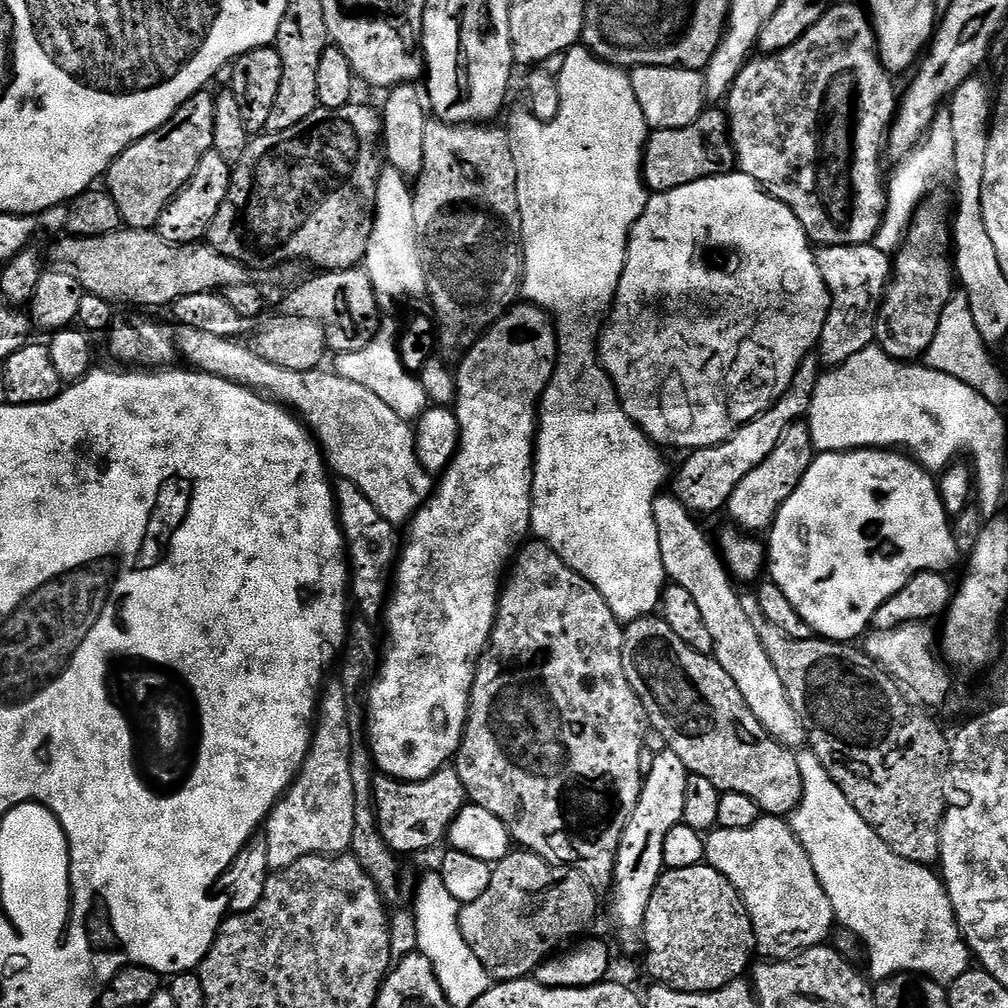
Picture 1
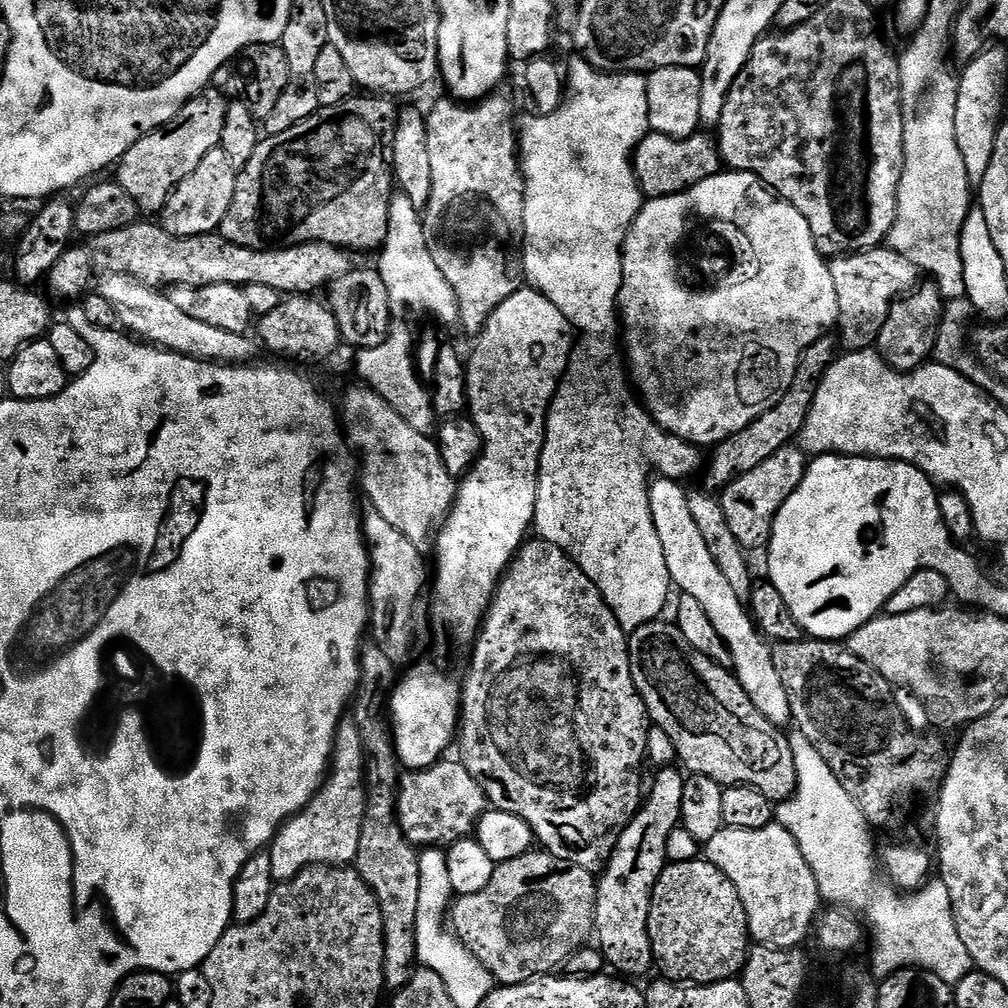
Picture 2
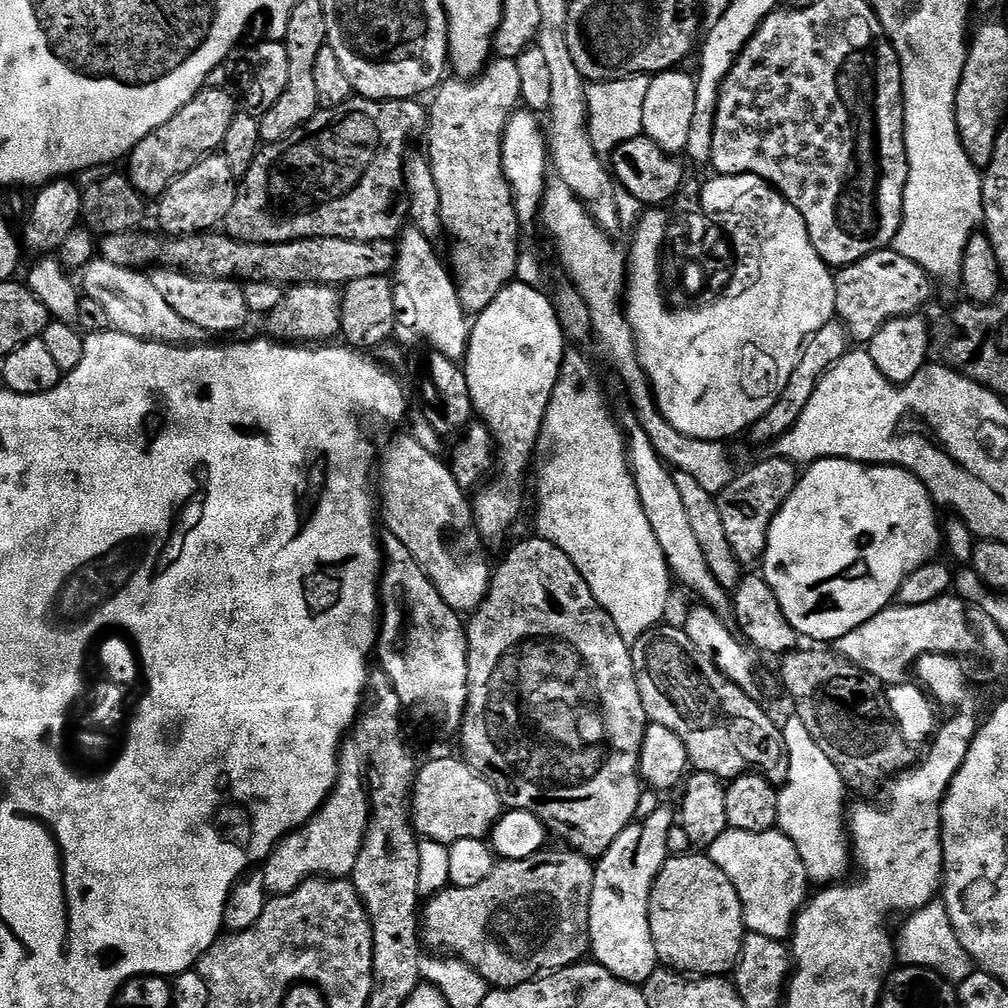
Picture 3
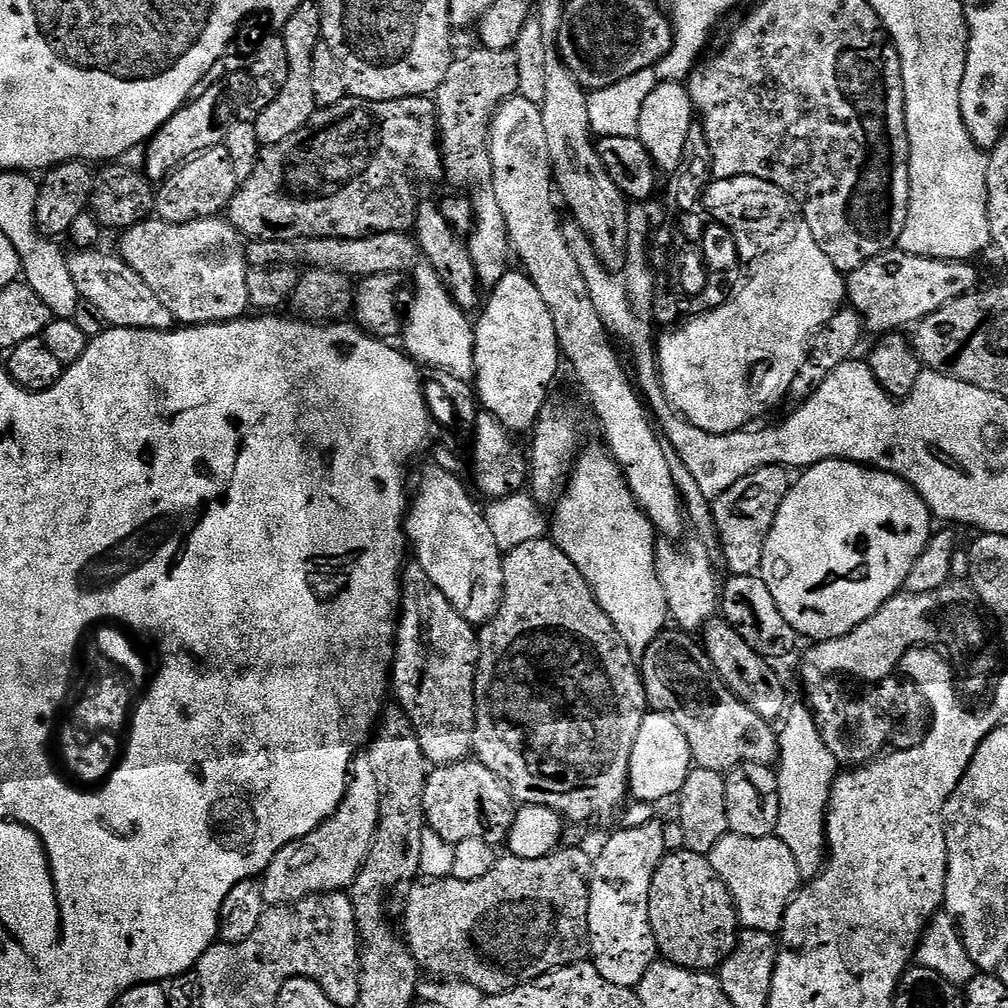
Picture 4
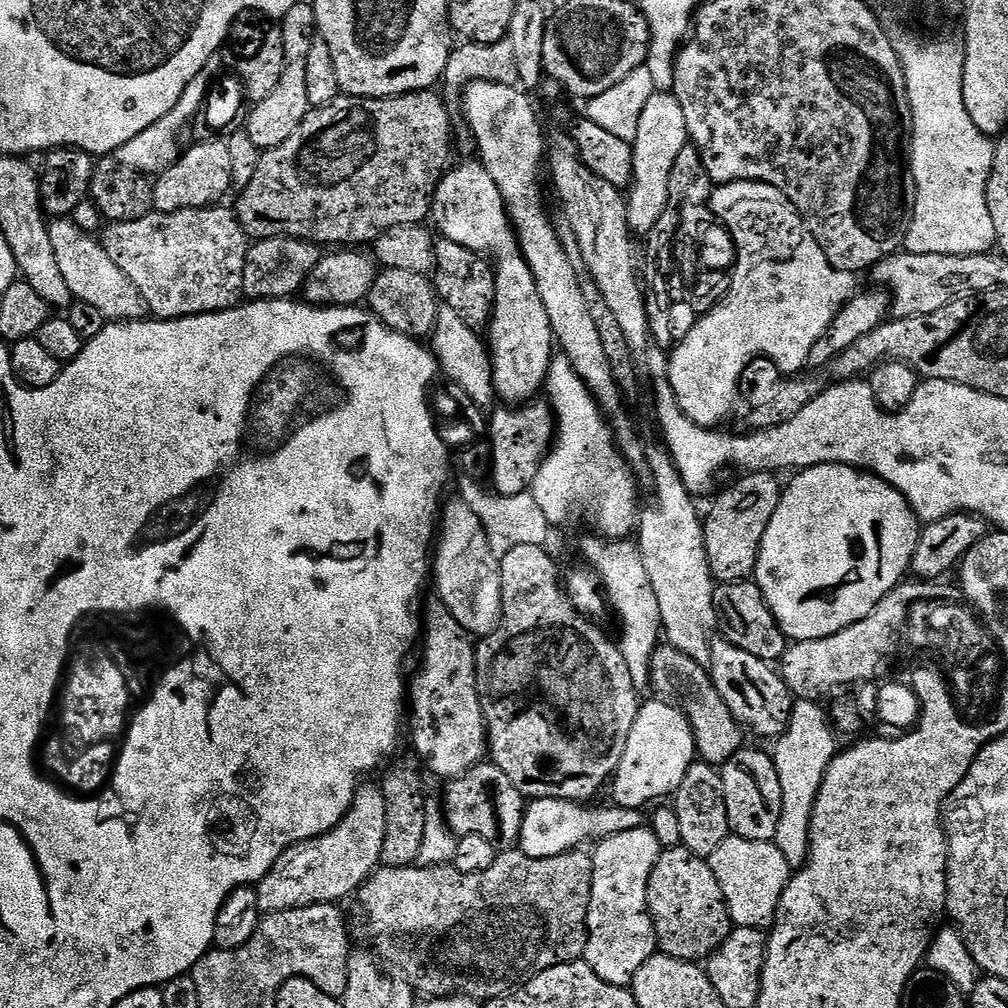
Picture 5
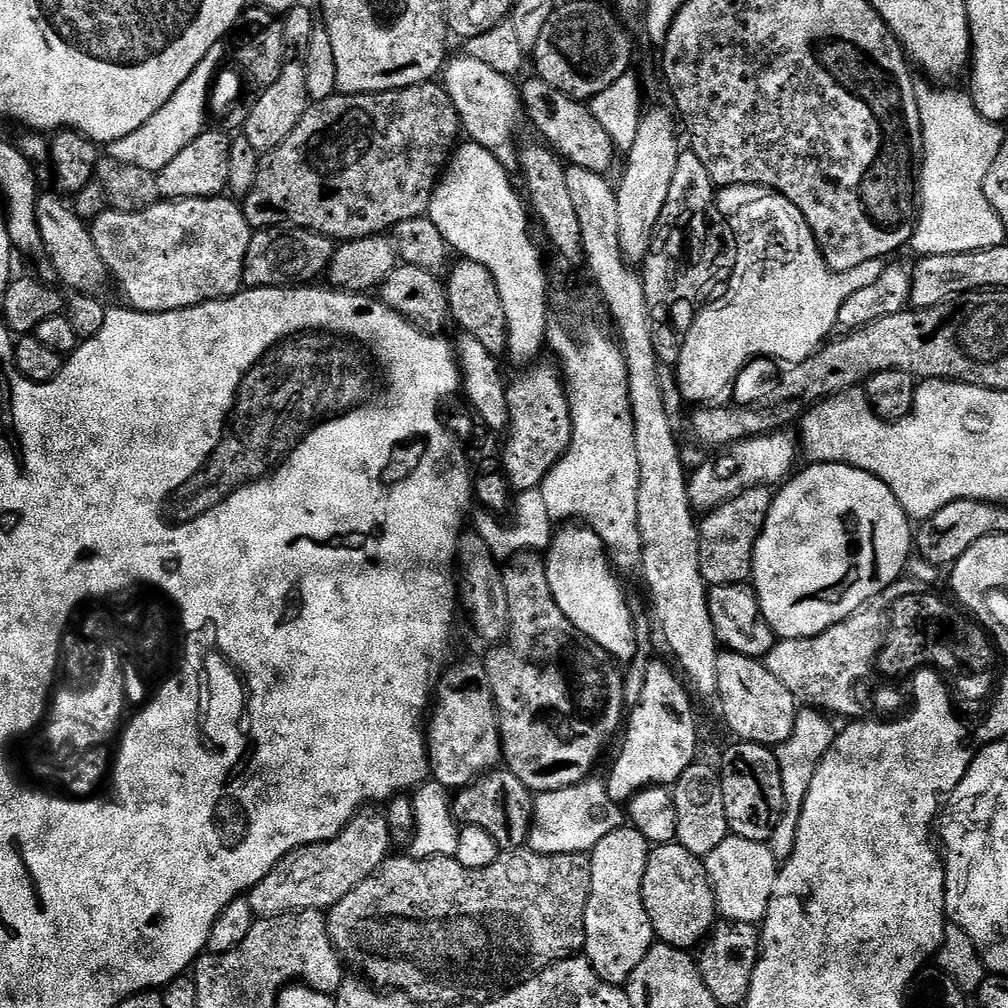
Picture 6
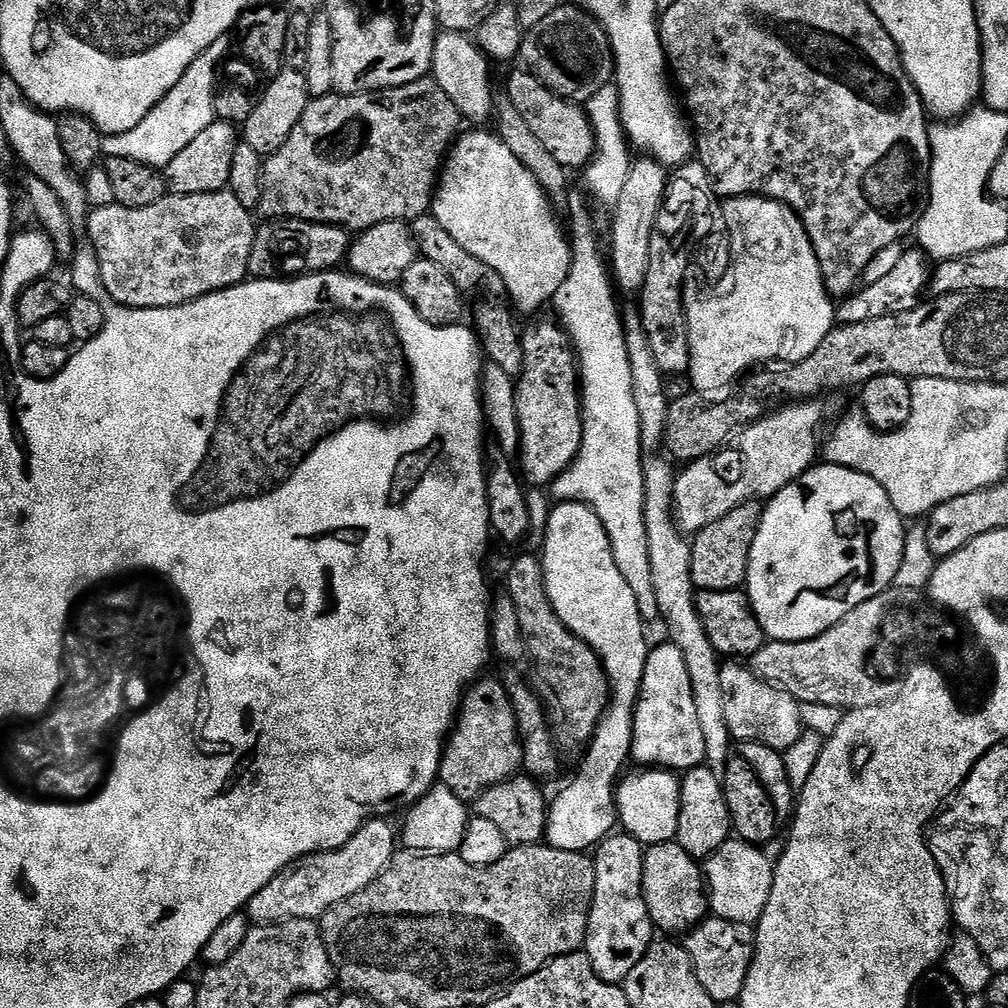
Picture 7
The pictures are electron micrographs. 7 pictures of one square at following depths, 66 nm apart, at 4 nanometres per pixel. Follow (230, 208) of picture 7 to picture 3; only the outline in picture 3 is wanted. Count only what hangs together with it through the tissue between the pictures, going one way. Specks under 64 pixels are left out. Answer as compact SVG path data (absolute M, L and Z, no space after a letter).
M160 266L151 273L154 287L162 294L162 299L170 305L175 312L182 314L186 322L194 322L205 334L212 332L236 332L250 319L250 313L246 306L243 287L235 279L209 280L206 276L189 276L187 272L181 272L171 266Z

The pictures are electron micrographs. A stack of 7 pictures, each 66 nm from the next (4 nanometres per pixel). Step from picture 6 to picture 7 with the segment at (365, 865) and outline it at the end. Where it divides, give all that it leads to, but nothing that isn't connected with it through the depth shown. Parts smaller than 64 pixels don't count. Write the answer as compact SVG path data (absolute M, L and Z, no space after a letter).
M384 818L367 820L354 834L354 838L346 842L346 846L329 852L316 852L313 856L303 856L290 867L283 868L273 880L266 882L266 886L262 886L262 890L258 890L258 894L254 894L254 898L246 909L249 921L256 926L281 924L287 920L319 921L320 917L327 914L334 906L338 906L338 902L346 902L354 898L354 894L366 890L366 886L373 884L390 867L392 859L398 855L398 832L388 824L391 823Z

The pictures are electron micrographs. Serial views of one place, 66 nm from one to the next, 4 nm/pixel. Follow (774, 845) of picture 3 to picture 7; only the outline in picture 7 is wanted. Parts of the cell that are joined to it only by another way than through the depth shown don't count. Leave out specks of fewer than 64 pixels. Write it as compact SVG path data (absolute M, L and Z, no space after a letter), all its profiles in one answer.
M730 838L714 855L703 861L702 871L711 915L750 925L755 925L762 918L766 902L770 902L774 871L773 861L763 847L739 838Z

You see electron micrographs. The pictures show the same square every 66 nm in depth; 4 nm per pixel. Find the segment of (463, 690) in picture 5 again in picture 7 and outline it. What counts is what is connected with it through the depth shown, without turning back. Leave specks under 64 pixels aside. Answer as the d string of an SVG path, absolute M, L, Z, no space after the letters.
M481 678L464 694L456 723L444 745L439 783L450 786L460 800L475 802L492 786L512 779L521 771L524 745L516 726L516 711L509 689L496 680Z

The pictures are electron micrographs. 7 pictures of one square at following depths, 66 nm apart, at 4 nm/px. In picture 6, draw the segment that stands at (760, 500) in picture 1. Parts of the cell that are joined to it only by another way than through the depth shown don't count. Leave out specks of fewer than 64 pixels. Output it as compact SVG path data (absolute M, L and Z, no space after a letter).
M771 487L751 488L738 494L733 500L727 500L720 508L714 508L699 521L701 574L708 588L748 584L752 579L752 563L756 543L766 526L766 518L772 509L774 492Z

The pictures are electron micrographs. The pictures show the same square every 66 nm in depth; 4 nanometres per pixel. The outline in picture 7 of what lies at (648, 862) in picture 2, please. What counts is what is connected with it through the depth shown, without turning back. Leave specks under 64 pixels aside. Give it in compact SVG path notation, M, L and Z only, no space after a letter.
M613 834L600 841L594 852L596 877L594 898L588 915L586 951L594 966L594 974L607 984L623 985L624 979L642 962L648 947L654 943L652 919L646 910L646 898L642 894L642 862L645 845L633 836Z

